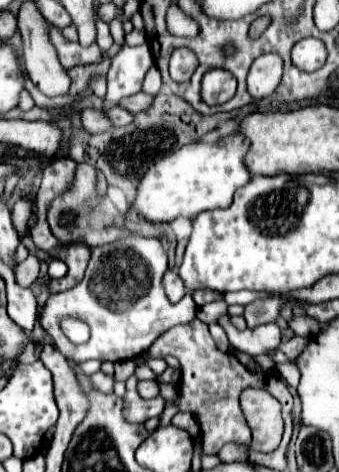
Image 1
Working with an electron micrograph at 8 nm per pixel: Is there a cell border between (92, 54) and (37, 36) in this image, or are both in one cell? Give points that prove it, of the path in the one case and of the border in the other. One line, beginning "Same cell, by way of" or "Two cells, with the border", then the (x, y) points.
Two cells, with the border (49, 24), (49, 42), (54, 46), (58, 59), (62, 64), (62, 67), (65, 70), (67, 70)

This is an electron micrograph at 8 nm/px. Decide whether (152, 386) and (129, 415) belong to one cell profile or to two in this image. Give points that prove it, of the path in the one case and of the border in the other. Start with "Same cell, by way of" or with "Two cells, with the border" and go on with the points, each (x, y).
Two cells, with the border (139, 382), (137, 384), (139, 398), (150, 400), (159, 396)

